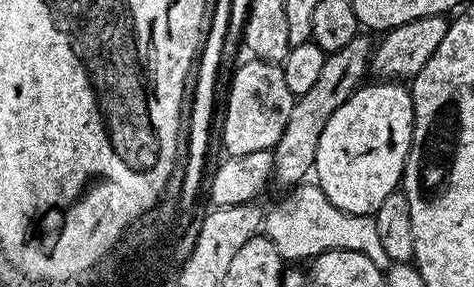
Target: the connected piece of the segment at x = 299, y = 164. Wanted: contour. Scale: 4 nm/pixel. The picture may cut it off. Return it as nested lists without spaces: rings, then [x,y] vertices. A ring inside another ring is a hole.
[[[360,33],[352,41],[348,41],[344,49],[329,52],[324,61],[324,69],[320,72],[319,79],[313,83],[312,89],[295,98],[292,117],[288,117],[288,125],[284,125],[284,133],[280,133],[280,141],[272,149],[272,179],[275,184],[283,183],[286,189],[290,189],[301,184],[313,172],[316,145],[320,145],[320,133],[324,133],[328,117],[332,117],[332,113],[336,113],[336,109],[340,109],[340,105],[344,105],[344,101],[348,101],[348,97],[352,97],[352,93],[363,86],[367,78],[372,54],[372,41],[370,43],[369,37],[371,38],[369,34]]]

